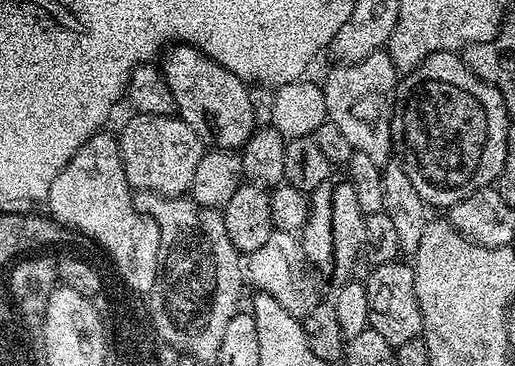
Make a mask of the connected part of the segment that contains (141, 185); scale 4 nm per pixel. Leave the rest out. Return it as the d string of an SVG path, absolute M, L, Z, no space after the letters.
M136 113L125 123L124 130L118 133L118 140L122 167L130 188L161 193L167 197L179 197L191 190L198 159L206 151L198 135L194 135L188 124L176 115L167 117Z

